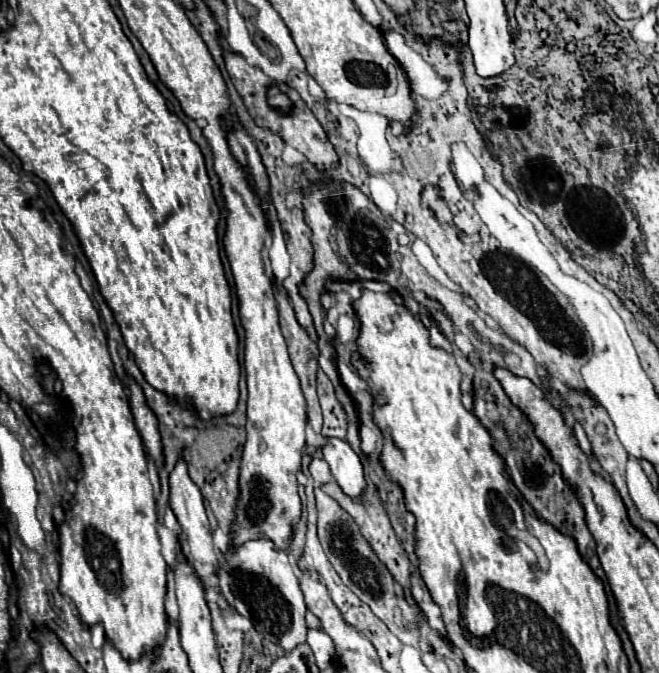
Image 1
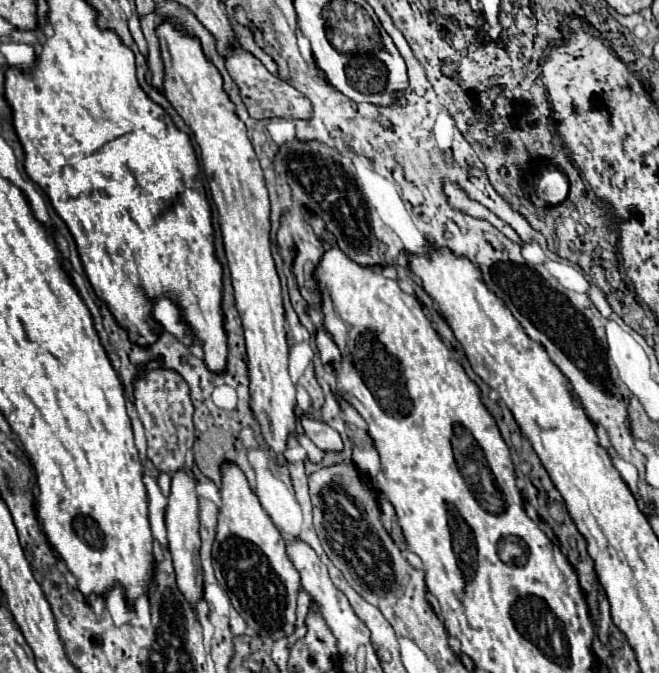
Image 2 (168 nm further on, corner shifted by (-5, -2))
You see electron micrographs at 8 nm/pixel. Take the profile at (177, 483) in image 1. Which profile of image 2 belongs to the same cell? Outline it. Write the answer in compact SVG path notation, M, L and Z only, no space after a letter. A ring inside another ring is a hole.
M159 361L147 365L141 379L135 381L135 409L147 435L147 457L167 475L185 469L185 453L193 447L193 405L189 385L175 373L161 369Z

